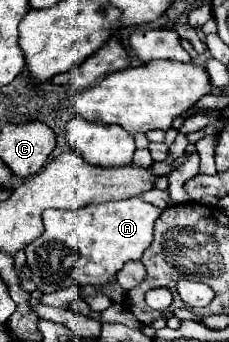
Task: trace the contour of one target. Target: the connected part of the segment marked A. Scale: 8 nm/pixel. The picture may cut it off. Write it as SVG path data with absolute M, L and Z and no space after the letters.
M141 197L85 205L77 211L43 211L45 231L25 247L33 283L41 293L53 293L73 285L105 285L129 259L141 259L153 241L153 225L159 213L163 211L145 203Z

